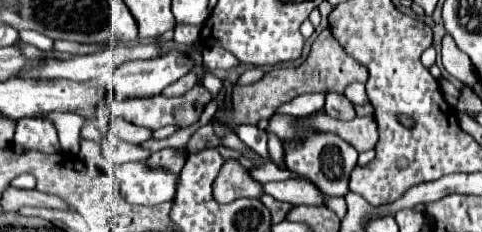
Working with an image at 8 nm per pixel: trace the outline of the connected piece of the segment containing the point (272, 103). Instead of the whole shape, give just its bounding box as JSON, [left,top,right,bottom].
[214,28,368,130]

